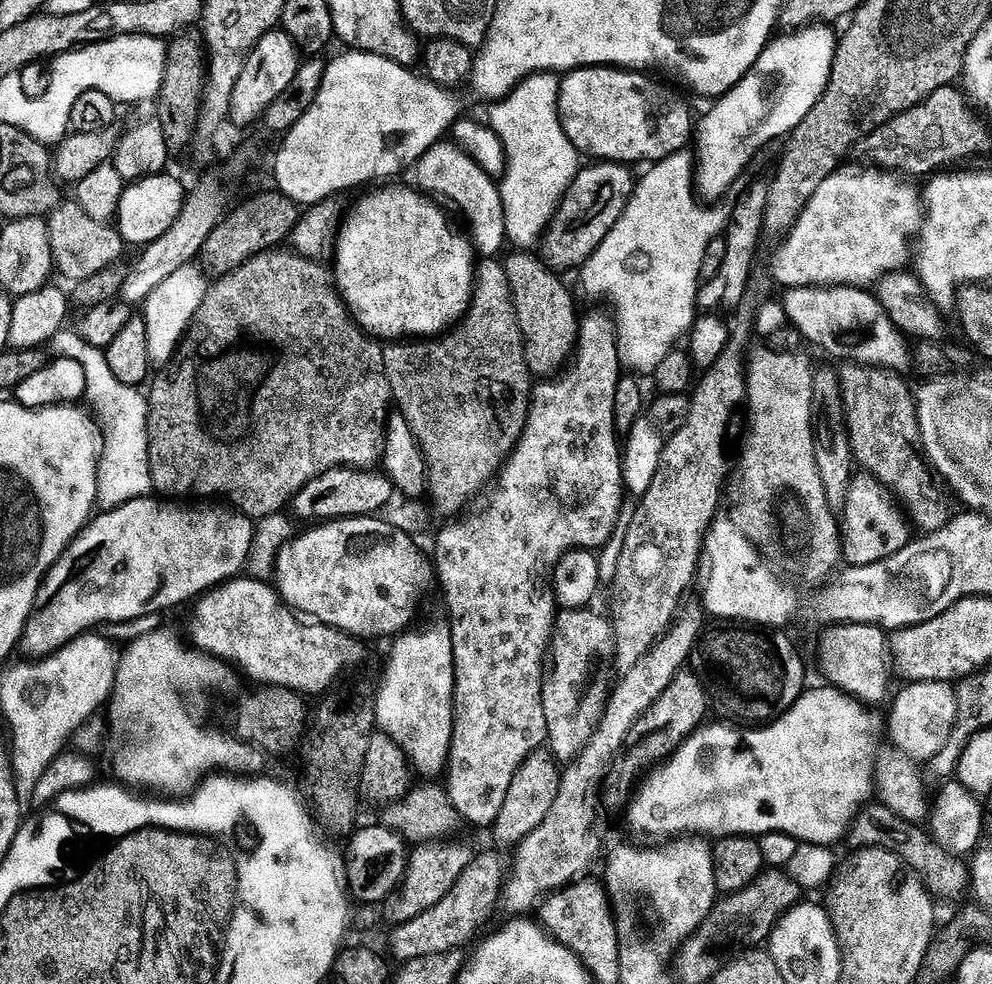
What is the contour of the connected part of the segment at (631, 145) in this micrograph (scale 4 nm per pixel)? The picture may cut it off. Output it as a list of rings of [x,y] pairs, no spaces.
[[[593,66],[569,71],[560,82],[560,119],[572,140],[572,145],[581,153],[596,156],[600,162],[623,162],[635,165],[635,160],[659,162],[667,156],[683,153],[694,136],[694,120],[688,104],[676,92],[664,84],[651,80],[651,75],[640,70],[625,70],[615,66]]]

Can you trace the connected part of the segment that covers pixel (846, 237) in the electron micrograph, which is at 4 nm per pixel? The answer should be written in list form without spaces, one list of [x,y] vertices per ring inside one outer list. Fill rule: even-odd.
[[[858,166],[841,167],[814,193],[814,198],[802,210],[794,227],[787,229],[784,244],[772,256],[772,276],[785,289],[817,286],[851,286],[864,288],[875,285],[888,272],[896,272],[910,260],[910,245],[919,233],[924,218],[922,196],[899,175],[882,170],[867,170]]]

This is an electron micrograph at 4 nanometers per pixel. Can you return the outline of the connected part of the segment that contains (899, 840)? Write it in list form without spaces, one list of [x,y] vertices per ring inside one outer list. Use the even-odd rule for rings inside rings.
[[[869,802],[860,809],[860,813],[856,815],[852,820],[852,826],[848,829],[848,834],[846,837],[846,844],[852,847],[852,850],[859,850],[865,847],[868,835],[872,831],[876,831],[876,836],[878,839],[879,847],[884,848],[887,852],[897,852],[897,854],[905,860],[905,862],[910,865],[912,869],[920,873],[925,885],[937,897],[940,896],[960,896],[963,892],[967,893],[970,888],[970,868],[967,863],[961,857],[952,856],[947,853],[946,850],[941,848],[940,845],[936,844],[932,839],[931,835],[922,827],[919,828],[919,823],[913,822],[911,819],[894,814],[894,810],[890,810],[886,805],[879,802]]]

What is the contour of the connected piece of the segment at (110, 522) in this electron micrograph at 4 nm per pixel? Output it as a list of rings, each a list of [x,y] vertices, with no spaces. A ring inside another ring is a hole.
[[[141,498],[139,500],[132,500],[129,504],[121,504],[111,510],[104,510],[100,513],[85,527],[82,535],[79,539],[82,542],[86,542],[88,548],[96,546],[100,548],[98,552],[98,560],[92,564],[92,568],[88,570],[86,578],[82,578],[80,582],[76,584],[70,584],[68,586],[68,592],[64,590],[64,602],[66,606],[62,610],[68,610],[68,594],[70,594],[70,620],[66,622],[64,618],[64,624],[62,624],[62,630],[60,634],[64,634],[64,638],[70,638],[71,640],[76,640],[79,636],[85,635],[95,624],[124,624],[127,620],[140,620],[148,611],[152,612],[164,612],[167,608],[176,608],[179,604],[184,604],[189,600],[189,602],[195,601],[197,598],[204,595],[205,592],[211,592],[213,588],[233,579],[239,577],[241,573],[245,571],[248,567],[248,559],[251,554],[251,546],[255,542],[256,529],[254,527],[253,521],[249,517],[245,516],[243,512],[239,510],[233,510],[231,507],[223,506],[224,508],[219,508],[219,503],[216,502],[204,502],[201,508],[195,508],[195,503],[192,502],[173,502],[168,498]]]

